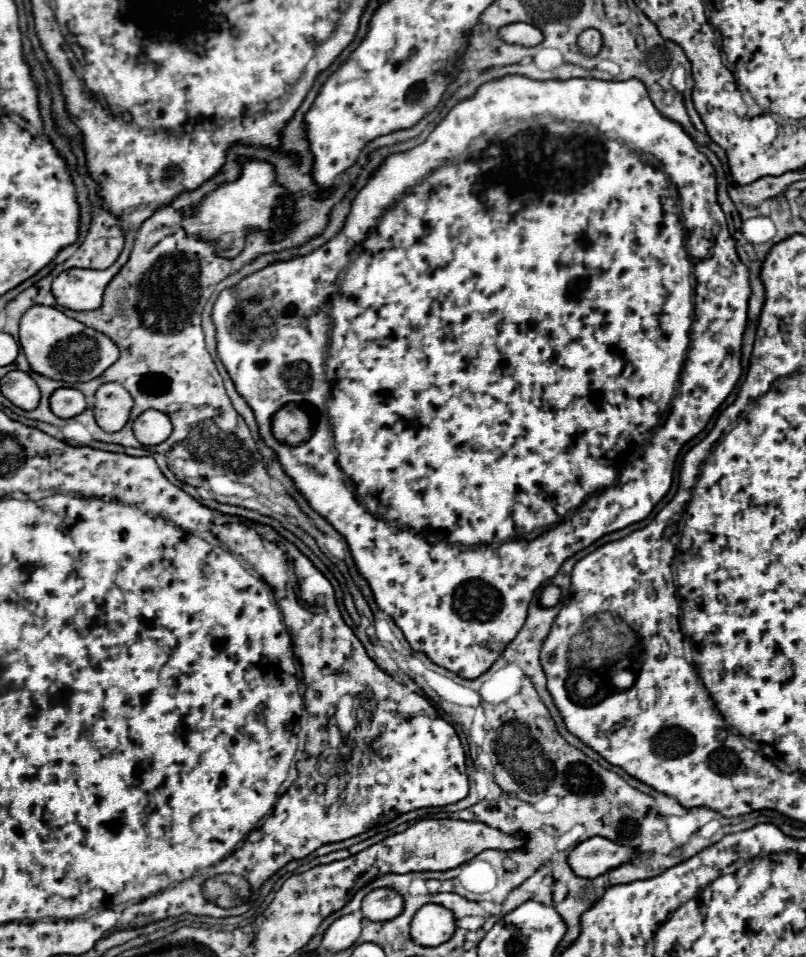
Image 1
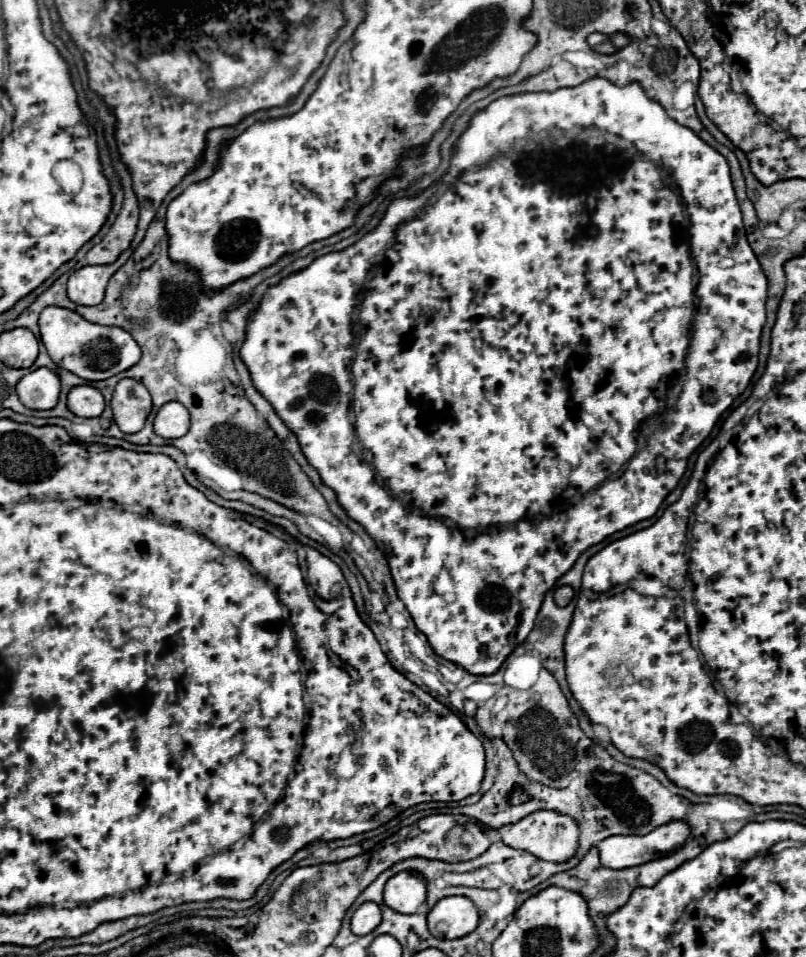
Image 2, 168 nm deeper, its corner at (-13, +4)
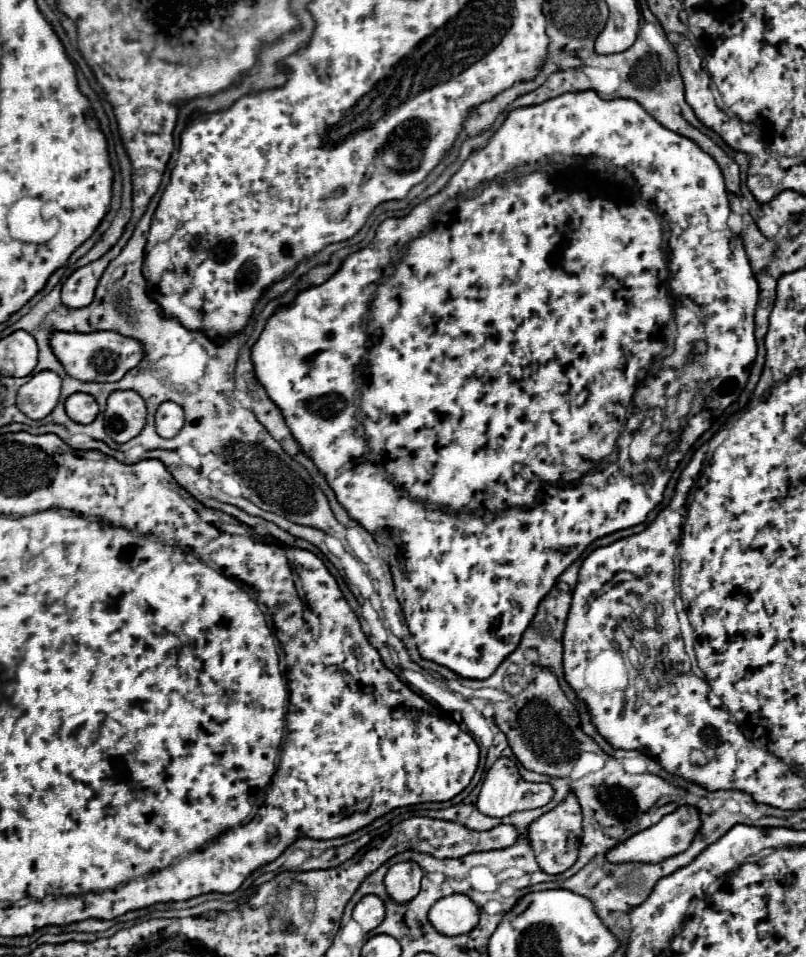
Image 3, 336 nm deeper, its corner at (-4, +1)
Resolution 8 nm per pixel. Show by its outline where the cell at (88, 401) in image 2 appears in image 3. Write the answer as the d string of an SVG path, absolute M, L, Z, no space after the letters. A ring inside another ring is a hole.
M74 393L66 399L66 415L76 423L92 423L98 415L98 403L88 393Z

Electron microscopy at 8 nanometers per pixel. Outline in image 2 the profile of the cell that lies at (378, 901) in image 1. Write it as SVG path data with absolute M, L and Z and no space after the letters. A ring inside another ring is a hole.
M399 872L385 884L385 904L401 914L415 914L425 902L425 878L415 872Z

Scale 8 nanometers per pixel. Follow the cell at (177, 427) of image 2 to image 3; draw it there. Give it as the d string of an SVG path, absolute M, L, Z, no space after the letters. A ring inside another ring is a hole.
M166 401L156 411L156 431L160 437L174 437L184 425L184 411L180 405Z

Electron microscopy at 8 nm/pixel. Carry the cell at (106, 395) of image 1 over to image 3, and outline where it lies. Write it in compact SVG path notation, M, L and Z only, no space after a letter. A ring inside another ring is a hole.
M112 391L106 405L106 433L116 443L136 437L146 421L146 403L136 391Z

